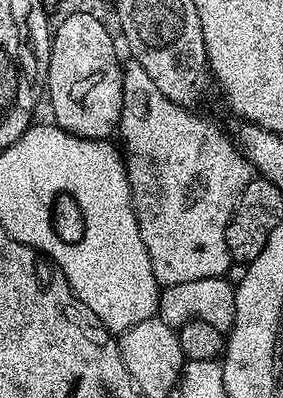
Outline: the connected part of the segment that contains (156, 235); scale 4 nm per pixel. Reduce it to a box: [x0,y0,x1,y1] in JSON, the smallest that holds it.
[119,62,254,286]

